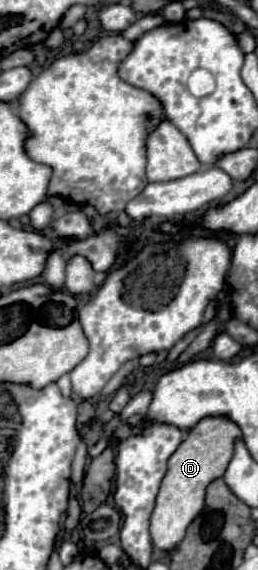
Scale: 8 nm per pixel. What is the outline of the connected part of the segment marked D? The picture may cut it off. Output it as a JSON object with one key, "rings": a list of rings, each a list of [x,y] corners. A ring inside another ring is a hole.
{"rings":[[[207,416],[187,432],[185,440],[173,452],[173,456],[169,458],[169,470],[157,494],[149,526],[151,540],[159,550],[173,550],[183,540],[187,526],[203,510],[207,484],[225,474],[237,438],[241,438],[241,428],[237,428],[233,420],[225,420],[225,416]]]}

